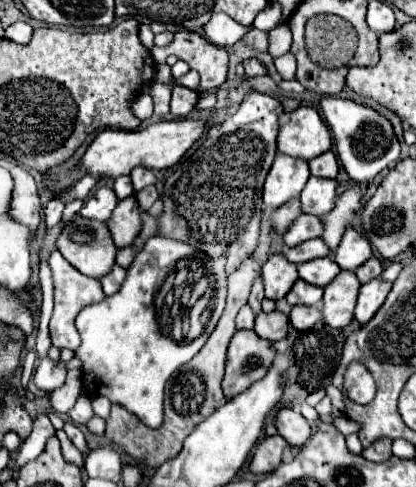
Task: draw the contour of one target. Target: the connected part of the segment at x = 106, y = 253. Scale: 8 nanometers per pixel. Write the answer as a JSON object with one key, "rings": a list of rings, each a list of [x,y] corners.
{"rings":[[[74,216],[74,220],[68,222],[64,226],[64,230],[60,232],[56,246],[62,252],[62,256],[76,270],[80,270],[82,274],[92,276],[92,278],[106,276],[112,270],[112,266],[116,264],[116,252],[118,252],[118,248],[114,246],[110,230],[108,230],[108,226],[104,222],[94,222],[94,220],[82,218],[82,216]]]}

